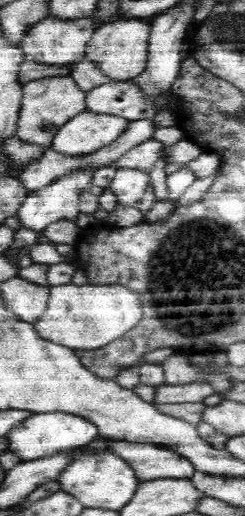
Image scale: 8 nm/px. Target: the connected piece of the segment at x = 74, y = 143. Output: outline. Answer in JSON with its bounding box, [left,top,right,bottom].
[52,112,131,156]

